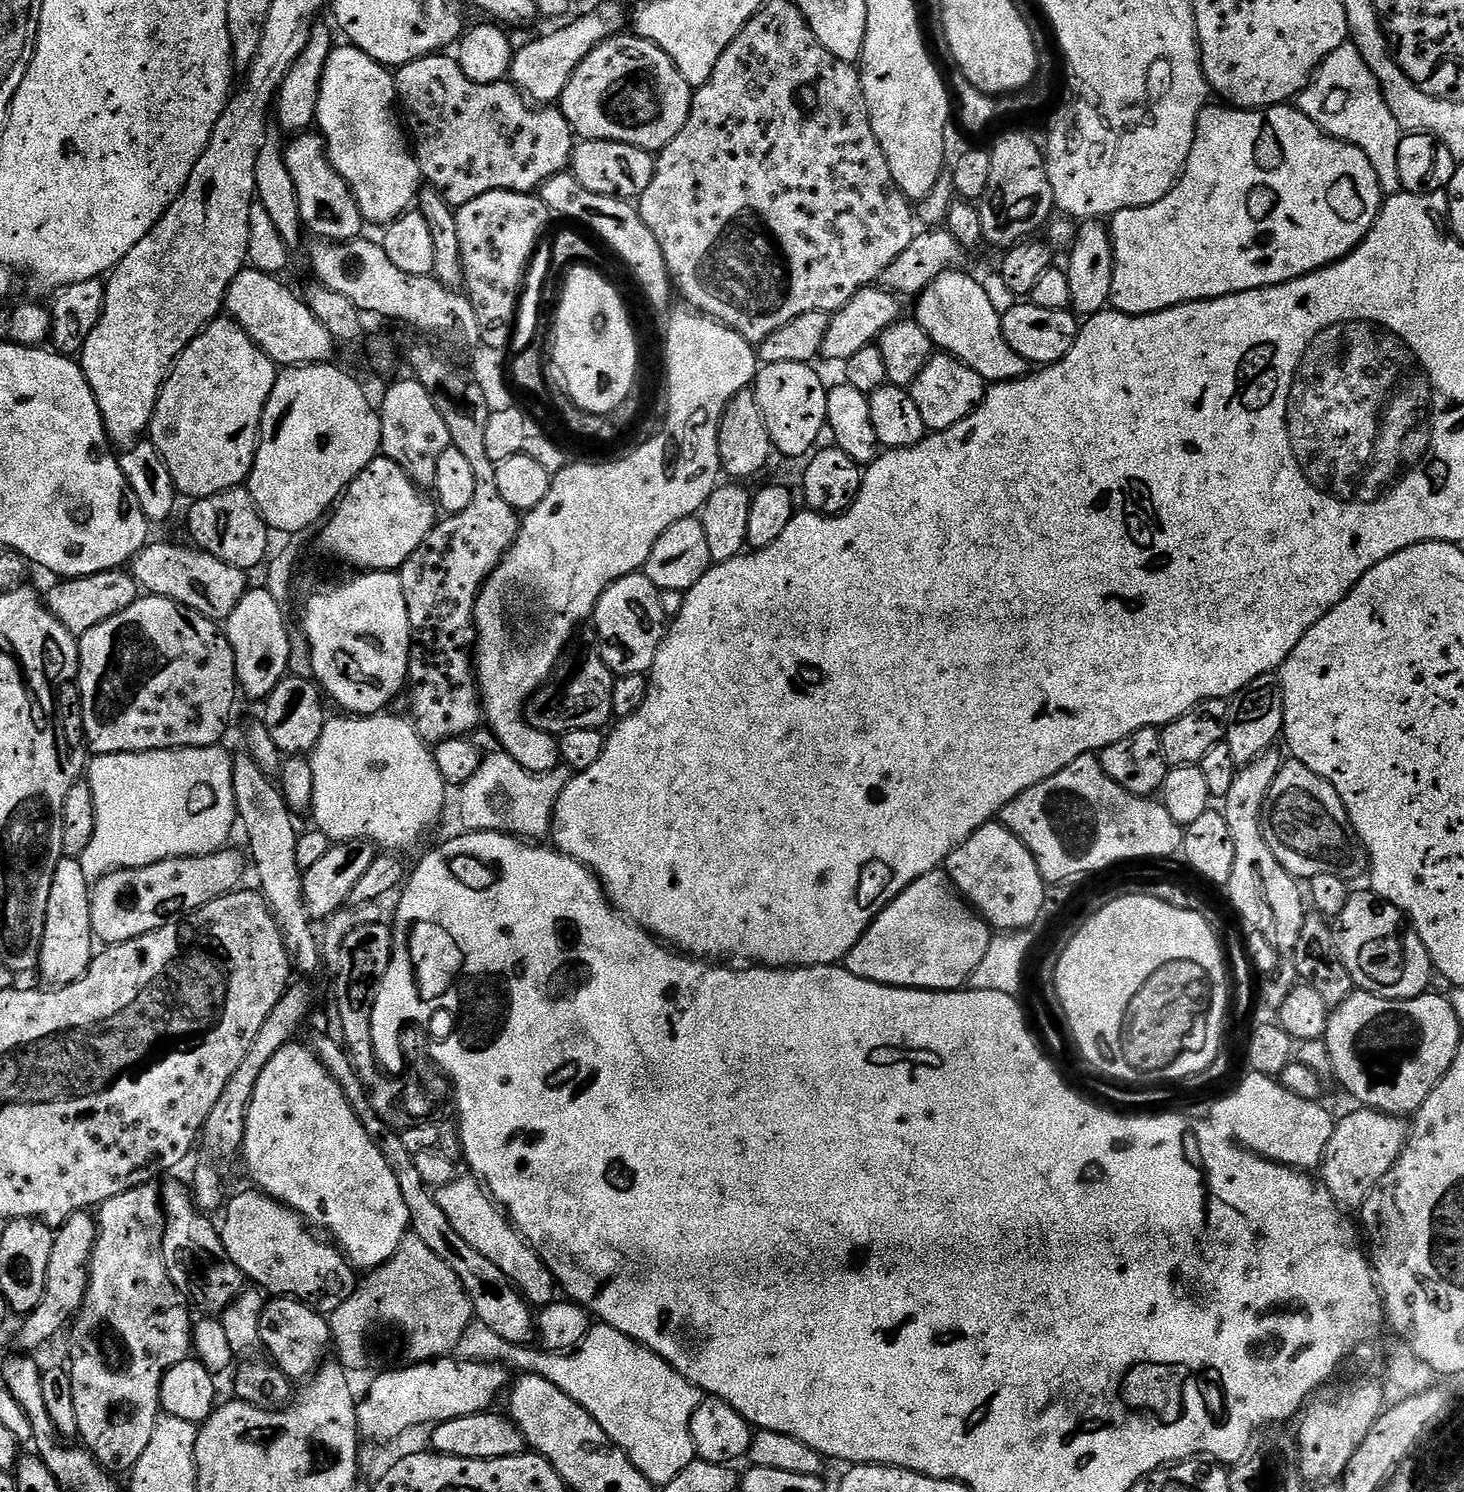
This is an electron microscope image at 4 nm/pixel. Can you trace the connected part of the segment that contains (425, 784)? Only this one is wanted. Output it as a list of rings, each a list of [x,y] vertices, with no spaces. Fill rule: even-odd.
[[[377,714],[375,716],[362,716],[359,718],[344,718],[348,720],[325,719],[322,738],[318,738],[316,749],[310,754],[312,769],[314,770],[314,794],[312,795],[312,807],[310,816],[316,819],[315,831],[326,834],[326,838],[333,845],[345,844],[351,840],[371,840],[377,849],[387,850],[392,854],[403,853],[403,848],[408,848],[411,844],[416,844],[436,823],[440,820],[440,815],[444,812],[444,791],[446,785],[442,774],[438,774],[438,764],[433,749],[425,744],[411,719],[399,720],[396,716],[389,714]]]

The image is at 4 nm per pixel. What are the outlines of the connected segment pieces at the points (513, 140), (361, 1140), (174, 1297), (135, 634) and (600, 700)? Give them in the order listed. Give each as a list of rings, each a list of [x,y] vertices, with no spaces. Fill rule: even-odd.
[[[448,54],[411,60],[395,69],[394,79],[396,99],[402,109],[403,123],[410,133],[420,175],[453,209],[466,206],[466,202],[474,202],[474,198],[482,198],[482,194],[494,190],[535,193],[540,185],[571,165],[574,133],[559,107],[533,106],[507,79],[493,84],[470,82],[470,78],[462,74],[460,63],[451,55],[444,55]]]
[[[293,1042],[266,1062],[266,1070],[262,1070],[258,1086],[254,1086],[254,1098],[250,1098],[243,1156],[256,1183],[253,1185],[265,1196],[273,1196],[279,1204],[293,1208],[309,1225],[325,1228],[348,1257],[348,1263],[357,1270],[382,1267],[396,1253],[398,1242],[402,1242],[410,1230],[406,1198],[402,1198],[402,1190],[398,1190],[393,1171],[366,1134],[344,1097],[340,1083],[330,1078],[311,1047],[304,1045],[303,1048],[299,1042]]]
[[[155,1187],[132,1188],[99,1205],[96,1245],[92,1247],[92,1261],[88,1267],[86,1298],[70,1325],[70,1375],[74,1386],[74,1411],[78,1417],[78,1440],[97,1463],[111,1474],[131,1473],[138,1458],[142,1458],[142,1453],[154,1434],[156,1419],[162,1415],[162,1378],[174,1366],[178,1366],[178,1362],[189,1359],[194,1348],[194,1320],[193,1317],[188,1317],[189,1309],[182,1303],[181,1294],[174,1282],[170,1282],[170,1274],[166,1274],[166,1262],[160,1253],[163,1237],[164,1209],[160,1203],[159,1191]],[[104,1327],[108,1327],[124,1343],[124,1352],[128,1357],[121,1368],[111,1368],[100,1357],[99,1346],[91,1340],[91,1336]]]
[[[151,594],[141,595],[122,614],[114,614],[106,622],[90,629],[85,636],[79,637],[80,670],[78,673],[78,691],[80,693],[80,713],[84,719],[84,738],[87,747],[95,755],[109,756],[119,752],[157,752],[171,748],[210,748],[221,743],[224,731],[228,728],[228,719],[232,716],[232,707],[238,697],[236,671],[234,670],[234,654],[230,650],[228,640],[218,627],[217,621],[208,620],[202,614],[190,610],[173,600]]]
[[[596,650],[586,653],[577,664],[564,667],[557,667],[552,679],[528,701],[528,724],[543,732],[551,732],[557,738],[568,731],[603,729],[603,724],[613,719],[614,673]]]

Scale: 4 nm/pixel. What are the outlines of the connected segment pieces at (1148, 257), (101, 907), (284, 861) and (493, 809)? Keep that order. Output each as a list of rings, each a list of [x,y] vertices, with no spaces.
[[[1277,104],[1275,108],[1262,108],[1259,110],[1245,110],[1243,108],[1234,108],[1231,106],[1219,106],[1220,108],[1212,108],[1213,106],[1204,107],[1198,114],[1198,122],[1196,123],[1196,133],[1194,134],[1194,146],[1190,146],[1190,158],[1186,158],[1186,166],[1184,167],[1184,175],[1173,184],[1170,194],[1166,194],[1166,198],[1162,198],[1158,202],[1154,202],[1145,208],[1127,208],[1121,212],[1115,212],[1110,218],[1110,231],[1112,233],[1112,249],[1114,250],[1114,286],[1112,287],[1111,307],[1117,312],[1125,312],[1127,316],[1148,316],[1151,312],[1161,312],[1167,308],[1173,308],[1179,304],[1189,304],[1190,302],[1198,302],[1199,300],[1213,300],[1214,298],[1222,298],[1230,294],[1238,294],[1246,290],[1258,290],[1259,288],[1269,288],[1275,284],[1285,284],[1291,280],[1296,280],[1300,276],[1309,276],[1311,272],[1317,272],[1320,268],[1326,268],[1329,264],[1337,264],[1344,256],[1348,256],[1356,247],[1366,238],[1366,234],[1374,226],[1374,222],[1380,213],[1380,205],[1382,203],[1382,193],[1380,183],[1378,182],[1378,174],[1374,170],[1374,166],[1370,166],[1370,158],[1366,158],[1366,154],[1358,146],[1354,146],[1350,142],[1342,142],[1338,138],[1334,138],[1330,134],[1326,134],[1317,124],[1310,118],[1306,118],[1306,114],[1300,112],[1299,107],[1289,106],[1288,104]]]
[[[228,851],[214,852],[211,856],[181,856],[145,868],[117,868],[107,872],[90,888],[93,937],[104,946],[121,944],[196,912],[227,892],[237,891],[244,876],[246,856],[243,851]]]
[[[247,754],[238,755],[232,761],[232,777],[234,778],[234,802],[239,827],[244,827],[248,835],[250,864],[256,867],[256,876],[260,879],[259,891],[268,904],[268,909],[284,935],[284,945],[288,947],[288,955],[292,958],[295,971],[316,972],[320,968],[320,952],[322,944],[312,933],[313,917],[308,914],[304,905],[304,878],[302,869],[296,861],[296,837],[298,827],[292,819],[294,813],[284,800],[284,793],[263,772],[254,758]]]
[[[495,750],[496,752],[492,752],[483,757],[481,759],[480,765],[478,766],[478,770],[472,775],[467,782],[462,785],[459,789],[460,792],[460,820],[464,823],[462,826],[464,832],[501,832],[502,834],[506,834],[507,836],[514,836],[517,840],[522,840],[525,842],[540,842],[540,840],[549,835],[552,831],[552,815],[554,814],[554,810],[556,809],[556,803],[558,802],[558,798],[562,794],[562,790],[566,790],[566,786],[571,782],[574,772],[572,768],[567,766],[561,766],[555,768],[554,770],[550,770],[549,772],[528,772],[525,768],[517,762],[514,758],[510,758],[503,752],[503,750]]]

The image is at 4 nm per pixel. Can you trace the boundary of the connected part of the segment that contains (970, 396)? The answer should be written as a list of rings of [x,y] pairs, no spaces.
[[[936,354],[926,362],[922,374],[918,374],[918,378],[914,378],[914,382],[910,386],[910,391],[914,402],[918,406],[918,414],[922,414],[922,422],[925,429],[929,433],[945,432],[946,430],[950,430],[950,426],[962,422],[962,418],[969,416],[984,401],[986,381],[974,370],[970,370],[970,366],[966,366],[962,361],[955,360],[947,354]]]

